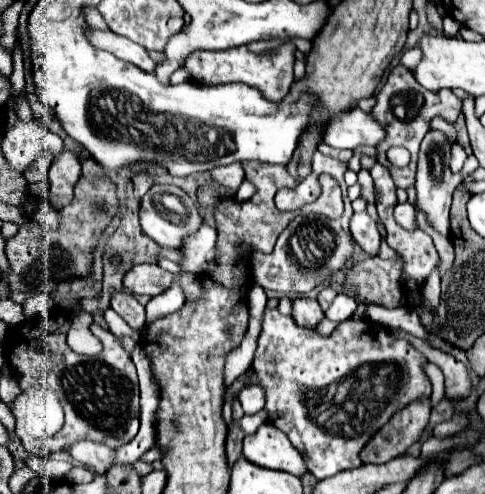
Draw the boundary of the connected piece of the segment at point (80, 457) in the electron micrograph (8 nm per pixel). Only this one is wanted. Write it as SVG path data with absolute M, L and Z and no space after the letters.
M76 442L68 452L72 458L86 464L100 476L104 476L114 466L114 450L96 442Z

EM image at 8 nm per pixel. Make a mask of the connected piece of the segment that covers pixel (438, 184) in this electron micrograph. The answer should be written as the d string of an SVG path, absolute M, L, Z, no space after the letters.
M442 132L426 134L420 146L420 160L418 160L418 174L416 174L416 210L424 212L428 224L442 236L450 234L448 212L452 204L452 192L462 182L462 176L454 176L448 168L450 148L452 148L452 142L448 142Z

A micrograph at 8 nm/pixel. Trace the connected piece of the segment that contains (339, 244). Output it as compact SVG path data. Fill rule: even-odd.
M318 150L312 158L312 171L315 174L330 174L338 180L340 188L342 188L342 196L344 196L344 214L340 220L328 220L324 216L296 216L290 226L280 234L276 248L272 250L272 254L262 254L258 250L254 250L250 254L250 266L252 266L252 274L254 274L254 282L260 284L266 290L274 290L274 292L310 292L314 290L318 284L322 284L330 274L342 270L348 262L348 258L352 256L352 236L350 236L350 216L352 216L352 206L348 200L348 186L344 184L344 172L348 170L348 162L340 162L334 160L330 156L324 156Z

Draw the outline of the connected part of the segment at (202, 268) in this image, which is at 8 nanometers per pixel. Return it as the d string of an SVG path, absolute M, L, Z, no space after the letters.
M202 224L196 234L184 240L182 248L182 262L180 266L186 272L206 274L212 272L216 266L216 230L210 224Z

